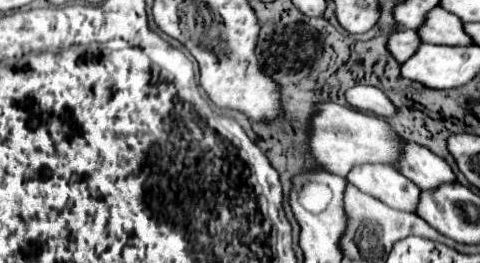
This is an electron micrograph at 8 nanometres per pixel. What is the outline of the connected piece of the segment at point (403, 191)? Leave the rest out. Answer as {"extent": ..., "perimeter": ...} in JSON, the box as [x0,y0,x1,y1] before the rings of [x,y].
{"extent":[347,164,421,214],"perimeter":[[[363,164],[347,174],[347,180],[361,192],[385,202],[391,208],[417,214],[421,188],[399,174],[391,164]]]}

